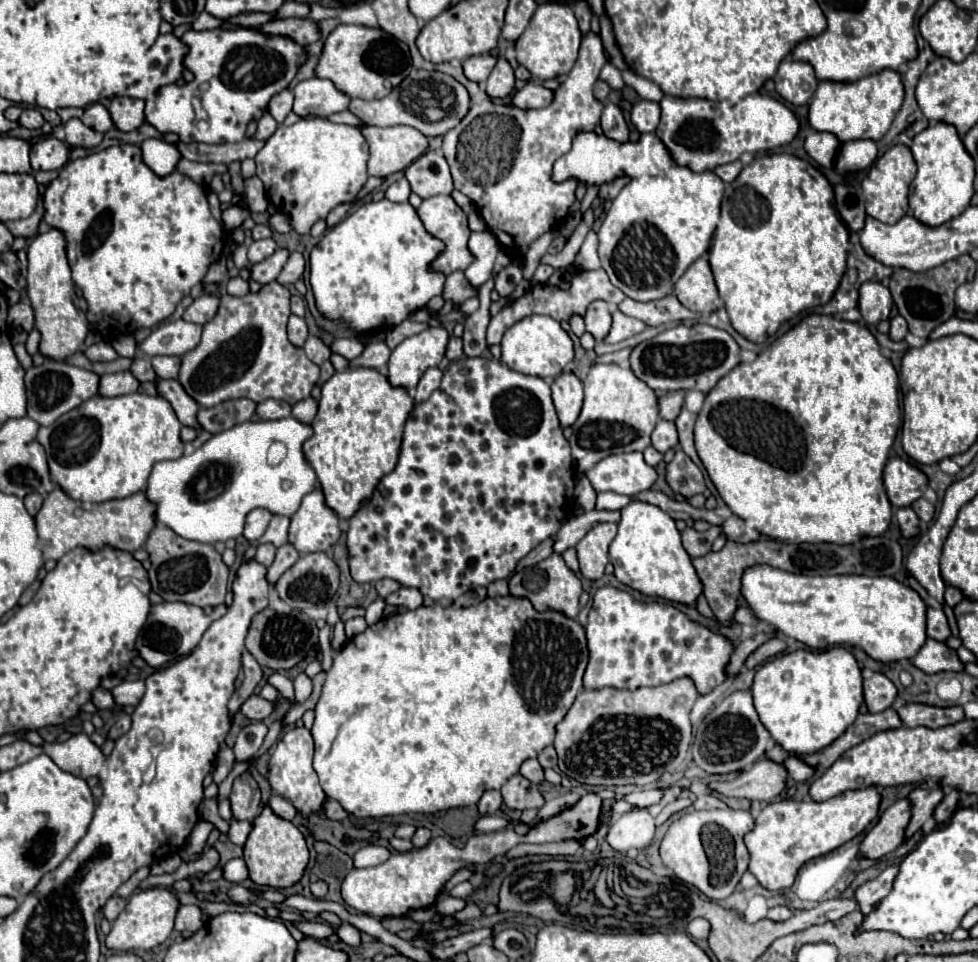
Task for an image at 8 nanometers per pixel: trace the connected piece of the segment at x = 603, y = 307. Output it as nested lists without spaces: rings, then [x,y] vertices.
[[[602,300],[592,302],[588,306],[584,322],[586,322],[586,332],[590,332],[596,340],[604,340],[608,336],[608,332],[610,332],[610,326],[612,326],[608,304],[602,302]]]

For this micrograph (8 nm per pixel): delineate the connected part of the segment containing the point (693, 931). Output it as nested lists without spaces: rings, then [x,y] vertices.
[[[696,918],[696,920],[692,920],[692,922],[688,924],[686,932],[688,932],[690,936],[694,936],[694,938],[706,940],[708,934],[710,934],[710,924],[708,924],[704,918]]]

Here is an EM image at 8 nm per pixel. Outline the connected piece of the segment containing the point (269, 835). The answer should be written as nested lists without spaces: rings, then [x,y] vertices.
[[[264,806],[260,814],[252,820],[252,830],[244,844],[244,860],[250,870],[250,878],[256,884],[264,884],[272,888],[288,888],[302,878],[308,858],[310,854],[302,832],[292,822],[278,818],[270,806]]]

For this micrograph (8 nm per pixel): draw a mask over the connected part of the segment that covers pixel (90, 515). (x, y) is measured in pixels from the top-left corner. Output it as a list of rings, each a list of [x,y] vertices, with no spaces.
[[[54,488],[44,500],[38,514],[34,516],[34,522],[36,522],[36,532],[40,538],[44,558],[60,560],[66,552],[78,546],[90,552],[98,552],[104,546],[124,550],[124,552],[134,552],[142,548],[150,530],[156,524],[154,510],[156,506],[146,500],[144,492],[132,494],[122,500],[108,500],[108,502],[92,504],[92,502],[72,500],[60,488]]]

